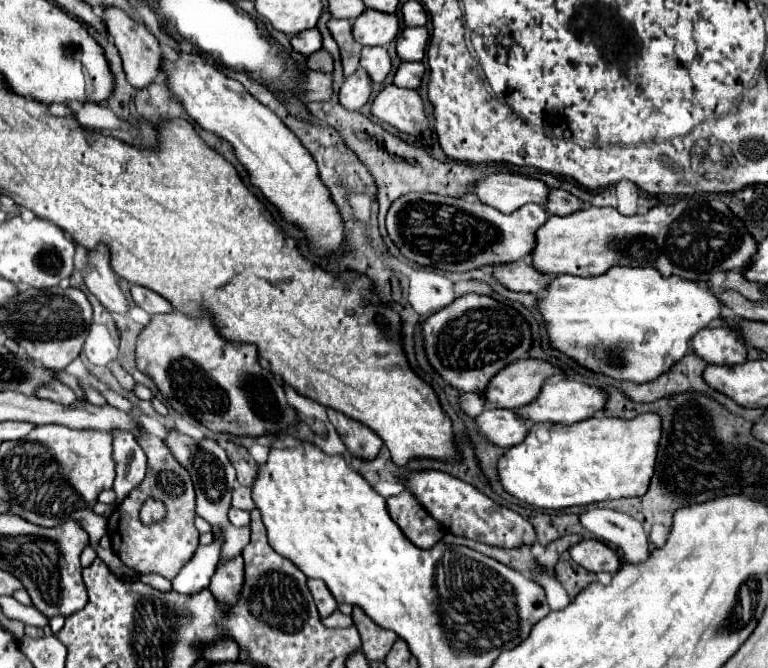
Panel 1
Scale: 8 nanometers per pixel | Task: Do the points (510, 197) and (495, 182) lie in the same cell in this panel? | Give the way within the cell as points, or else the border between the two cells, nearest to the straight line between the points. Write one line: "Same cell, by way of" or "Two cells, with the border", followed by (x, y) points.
Same cell, by way of (504, 186)

